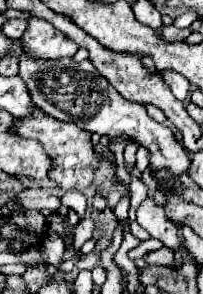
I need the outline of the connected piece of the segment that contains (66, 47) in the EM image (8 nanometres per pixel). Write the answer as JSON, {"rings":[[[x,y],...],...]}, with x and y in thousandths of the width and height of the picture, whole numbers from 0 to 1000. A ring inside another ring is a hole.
{"rings":[[[177,54],[138,61],[138,88],[99,129],[99,163],[167,204],[296,204],[315,190],[365,190],[384,170],[355,136],[305,129],[256,82]]]}

